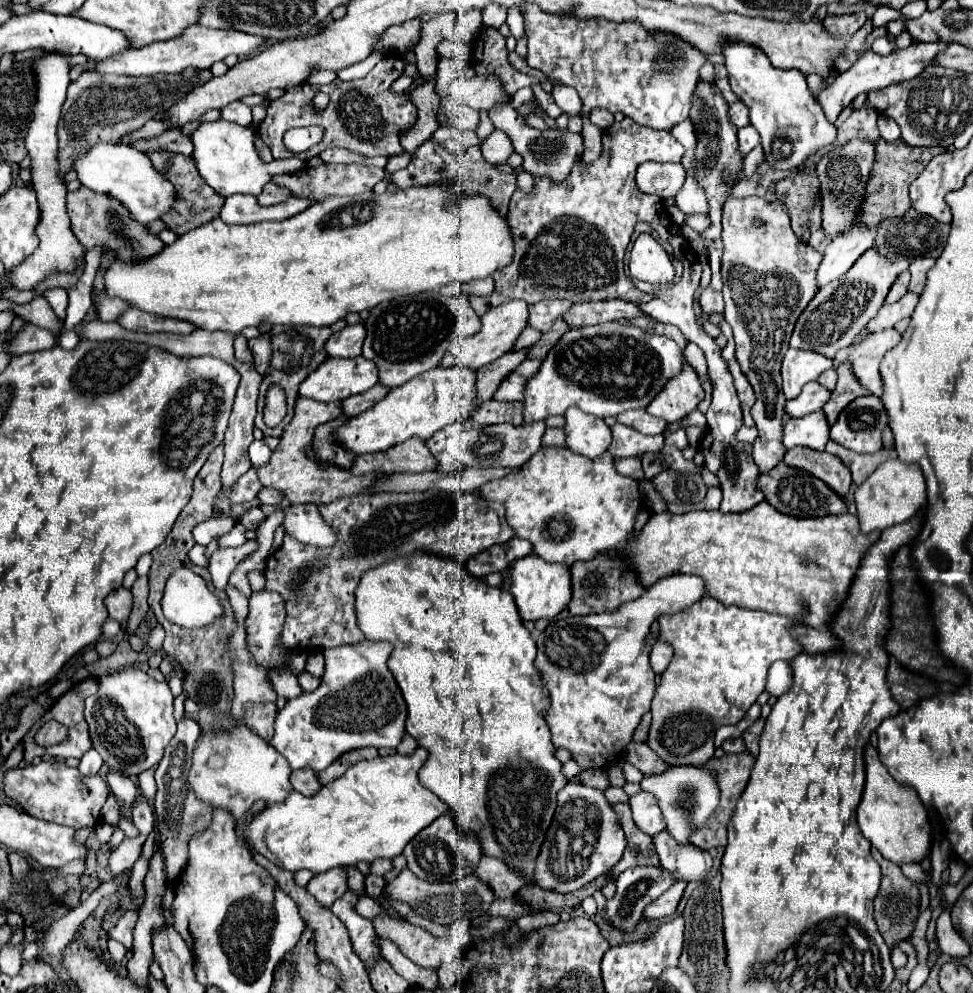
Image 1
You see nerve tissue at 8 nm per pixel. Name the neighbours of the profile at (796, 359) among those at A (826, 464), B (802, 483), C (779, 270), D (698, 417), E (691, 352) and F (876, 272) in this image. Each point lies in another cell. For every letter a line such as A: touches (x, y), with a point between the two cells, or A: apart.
A: apart
B: apart
C: touches (781, 377)
D: apart
E: apart
F: touches (811, 351)

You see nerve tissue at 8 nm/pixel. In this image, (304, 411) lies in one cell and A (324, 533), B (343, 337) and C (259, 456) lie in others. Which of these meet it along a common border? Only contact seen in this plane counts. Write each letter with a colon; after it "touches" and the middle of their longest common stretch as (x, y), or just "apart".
A: touches (302, 503)
B: apart
C: touches (266, 462)

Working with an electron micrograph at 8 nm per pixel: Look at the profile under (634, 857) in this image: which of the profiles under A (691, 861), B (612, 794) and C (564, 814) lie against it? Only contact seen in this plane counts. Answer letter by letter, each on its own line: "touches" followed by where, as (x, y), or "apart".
A: touches (655, 852)
B: touches (619, 802)
C: touches (624, 835)

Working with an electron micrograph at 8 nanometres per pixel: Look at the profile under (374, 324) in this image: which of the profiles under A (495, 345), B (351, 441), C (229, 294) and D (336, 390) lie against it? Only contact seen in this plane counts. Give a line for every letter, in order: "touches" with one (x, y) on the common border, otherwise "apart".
A: touches (475, 331)
B: touches (414, 377)
C: touches (404, 295)
D: touches (374, 365)

